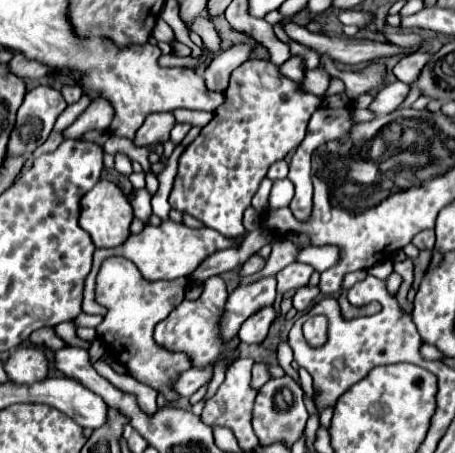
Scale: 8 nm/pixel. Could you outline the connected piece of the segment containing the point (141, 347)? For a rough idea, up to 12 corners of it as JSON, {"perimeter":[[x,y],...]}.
{"perimeter":[[127,258],[97,274],[103,344],[173,402],[185,354],[153,342],[153,328],[185,300],[189,280],[143,280]]}

